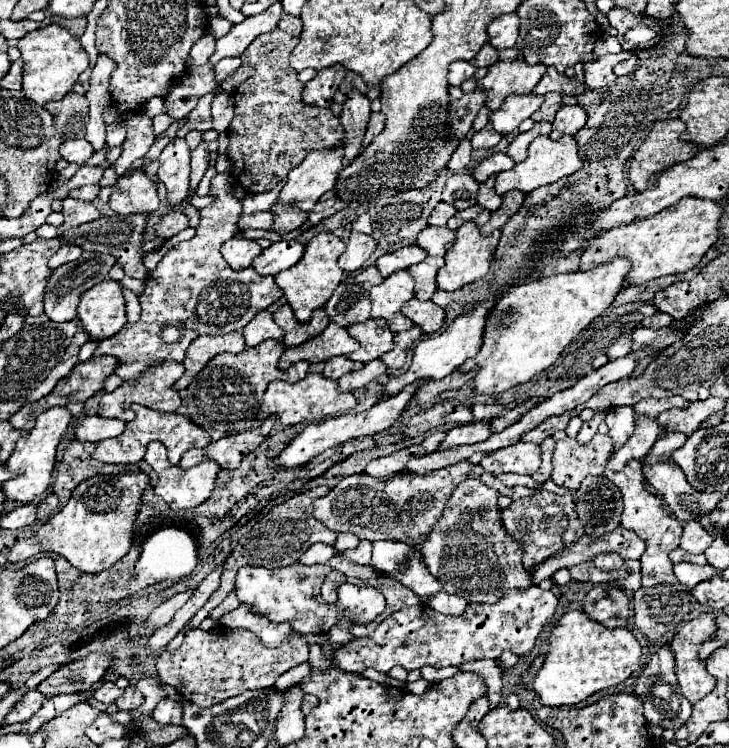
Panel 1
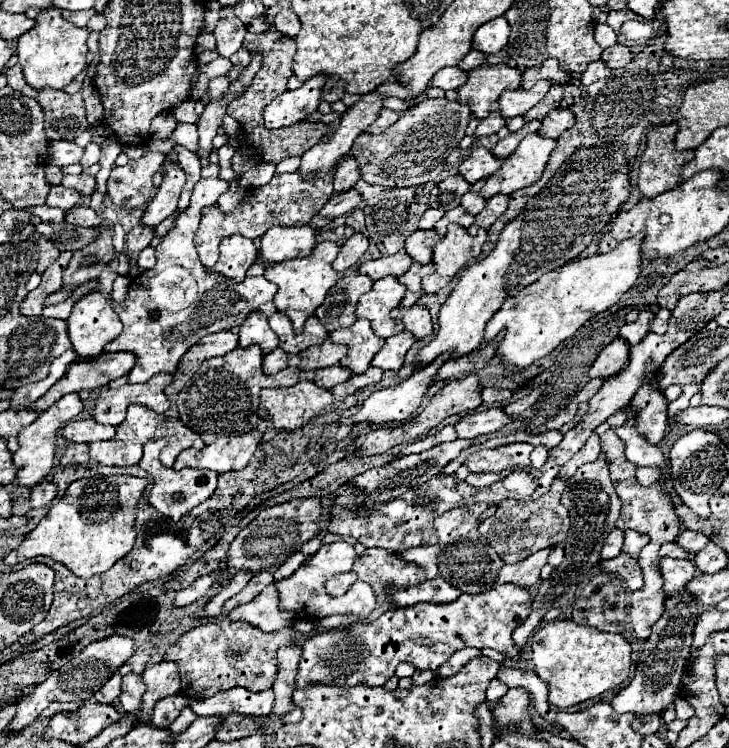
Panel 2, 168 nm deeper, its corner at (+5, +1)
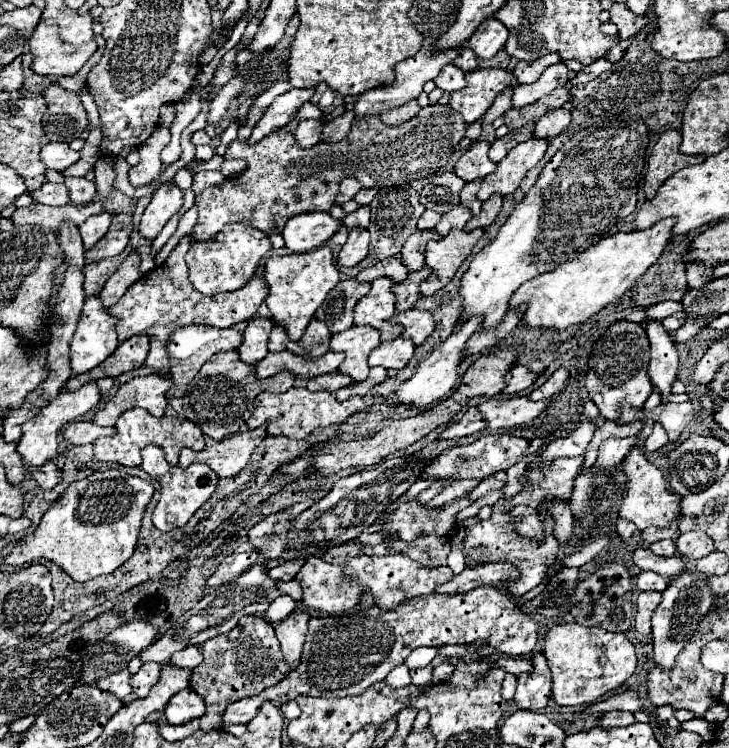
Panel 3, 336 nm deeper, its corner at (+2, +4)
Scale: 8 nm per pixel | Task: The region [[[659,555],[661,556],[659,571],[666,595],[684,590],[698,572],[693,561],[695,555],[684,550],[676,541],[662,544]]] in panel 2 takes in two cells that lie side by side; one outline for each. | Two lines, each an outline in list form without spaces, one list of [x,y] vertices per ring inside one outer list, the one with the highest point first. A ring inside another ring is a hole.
[[[676,541],[662,544],[659,555],[661,557],[670,557],[674,559],[693,559],[695,556],[691,552],[684,550]]]
[[[661,557],[659,571],[663,578],[666,595],[684,590],[688,582],[697,574],[697,566],[693,559],[674,559]]]

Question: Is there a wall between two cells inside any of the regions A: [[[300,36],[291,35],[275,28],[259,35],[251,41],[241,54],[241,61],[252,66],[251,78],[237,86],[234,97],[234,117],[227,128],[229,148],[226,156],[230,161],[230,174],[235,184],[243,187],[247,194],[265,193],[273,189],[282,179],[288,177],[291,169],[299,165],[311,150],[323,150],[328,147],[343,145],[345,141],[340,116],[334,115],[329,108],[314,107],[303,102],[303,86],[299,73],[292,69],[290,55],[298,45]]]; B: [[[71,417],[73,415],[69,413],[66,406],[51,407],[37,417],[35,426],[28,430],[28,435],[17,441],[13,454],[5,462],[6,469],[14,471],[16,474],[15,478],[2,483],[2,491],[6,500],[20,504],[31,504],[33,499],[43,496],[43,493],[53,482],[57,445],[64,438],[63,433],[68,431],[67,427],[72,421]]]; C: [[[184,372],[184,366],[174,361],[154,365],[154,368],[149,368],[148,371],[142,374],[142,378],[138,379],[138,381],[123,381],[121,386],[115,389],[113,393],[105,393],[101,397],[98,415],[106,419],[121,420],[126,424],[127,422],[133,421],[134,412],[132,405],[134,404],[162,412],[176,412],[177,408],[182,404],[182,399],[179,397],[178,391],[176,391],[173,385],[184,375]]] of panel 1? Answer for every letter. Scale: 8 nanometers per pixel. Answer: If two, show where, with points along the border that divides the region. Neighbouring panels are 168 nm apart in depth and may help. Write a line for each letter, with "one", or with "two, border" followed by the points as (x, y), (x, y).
A: one
B: one
C: one

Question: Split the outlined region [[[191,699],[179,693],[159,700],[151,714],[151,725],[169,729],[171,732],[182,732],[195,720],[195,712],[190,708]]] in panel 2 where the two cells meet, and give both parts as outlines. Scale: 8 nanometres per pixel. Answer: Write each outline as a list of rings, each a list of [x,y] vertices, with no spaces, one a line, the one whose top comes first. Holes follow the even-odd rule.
[[[181,693],[167,696],[154,706],[150,724],[158,728],[169,729],[170,724],[174,723],[174,719],[179,716],[182,708],[190,704],[191,699],[186,699],[186,696]]]
[[[186,705],[185,708],[182,708],[179,716],[174,719],[174,723],[170,724],[169,731],[171,732],[182,732],[192,724],[195,720],[195,712],[192,711],[189,705]]]

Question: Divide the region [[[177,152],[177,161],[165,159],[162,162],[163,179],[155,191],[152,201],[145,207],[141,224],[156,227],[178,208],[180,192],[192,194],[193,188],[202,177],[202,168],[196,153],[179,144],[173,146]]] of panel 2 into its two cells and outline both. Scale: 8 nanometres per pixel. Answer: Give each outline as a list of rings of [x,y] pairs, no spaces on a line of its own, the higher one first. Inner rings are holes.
[[[179,144],[173,146],[173,150],[177,152],[177,161],[182,166],[184,173],[186,174],[186,184],[182,187],[182,196],[184,194],[192,194],[193,188],[202,177],[202,168],[199,158],[196,157],[196,153],[192,152]]]
[[[165,159],[162,162],[163,179],[155,191],[152,201],[145,207],[141,224],[156,227],[178,208],[182,187],[186,184],[186,174],[178,161]]]

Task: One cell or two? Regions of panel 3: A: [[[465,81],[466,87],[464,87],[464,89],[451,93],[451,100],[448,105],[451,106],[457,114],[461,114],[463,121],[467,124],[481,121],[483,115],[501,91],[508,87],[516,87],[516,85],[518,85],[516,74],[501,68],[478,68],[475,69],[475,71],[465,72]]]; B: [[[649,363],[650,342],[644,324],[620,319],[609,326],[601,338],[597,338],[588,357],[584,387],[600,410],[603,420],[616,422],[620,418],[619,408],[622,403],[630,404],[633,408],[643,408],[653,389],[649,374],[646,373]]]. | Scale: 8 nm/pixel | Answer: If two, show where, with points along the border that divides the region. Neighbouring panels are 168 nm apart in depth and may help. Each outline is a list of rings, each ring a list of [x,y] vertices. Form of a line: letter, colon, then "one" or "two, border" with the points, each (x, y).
A: one
B: one

